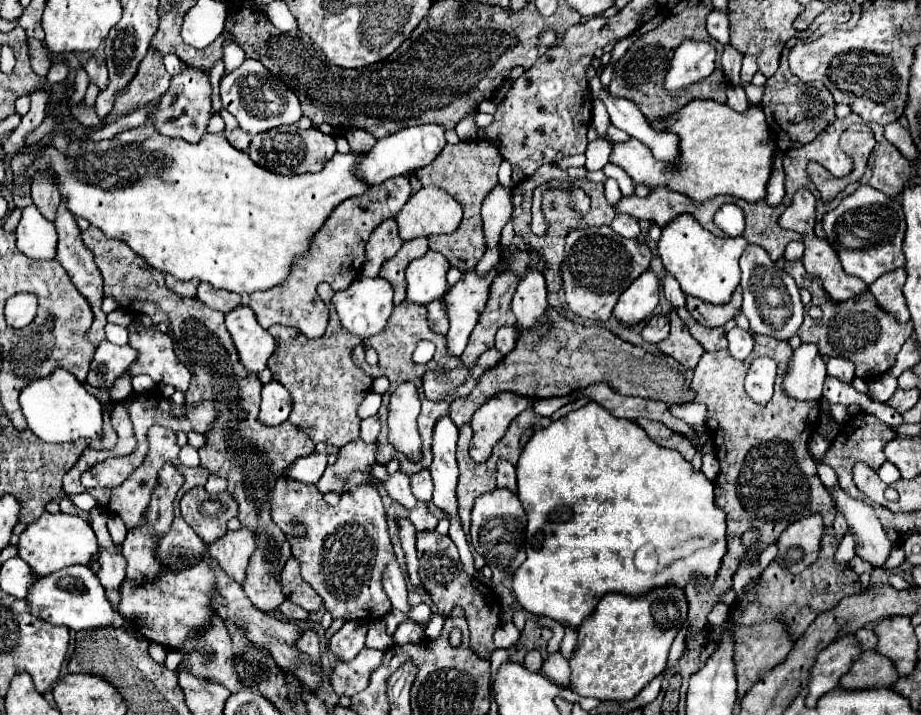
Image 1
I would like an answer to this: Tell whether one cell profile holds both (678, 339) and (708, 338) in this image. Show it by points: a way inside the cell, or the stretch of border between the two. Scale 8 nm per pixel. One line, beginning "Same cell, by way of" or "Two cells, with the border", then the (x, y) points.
Two cells, with the border (677, 310), (678, 317), (686, 324), (690, 333), (702, 345), (705, 352)

